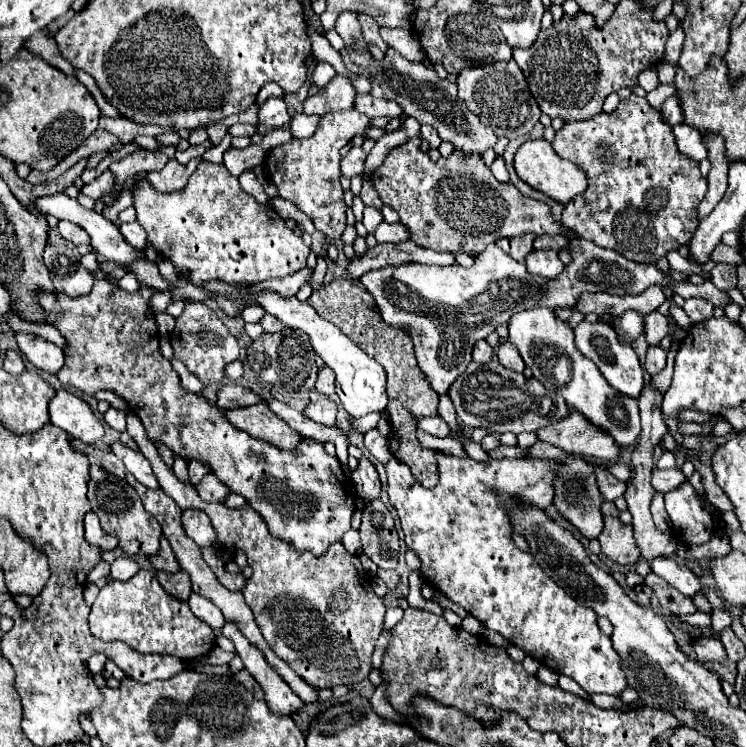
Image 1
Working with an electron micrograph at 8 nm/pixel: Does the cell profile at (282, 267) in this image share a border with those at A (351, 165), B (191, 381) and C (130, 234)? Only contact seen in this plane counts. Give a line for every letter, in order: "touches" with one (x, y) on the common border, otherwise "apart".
A: apart
B: apart
C: touches (145, 231)

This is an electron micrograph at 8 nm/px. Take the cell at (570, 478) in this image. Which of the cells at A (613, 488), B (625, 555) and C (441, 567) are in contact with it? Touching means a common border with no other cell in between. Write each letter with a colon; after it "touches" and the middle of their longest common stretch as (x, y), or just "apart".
A: touches (596, 482)
B: touches (602, 527)
C: touches (558, 473)

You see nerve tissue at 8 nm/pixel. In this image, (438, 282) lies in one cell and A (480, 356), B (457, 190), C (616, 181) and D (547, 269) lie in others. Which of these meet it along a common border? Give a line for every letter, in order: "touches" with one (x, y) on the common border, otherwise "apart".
A: touches (473, 346)
B: touches (485, 248)
C: touches (615, 251)
D: touches (540, 276)

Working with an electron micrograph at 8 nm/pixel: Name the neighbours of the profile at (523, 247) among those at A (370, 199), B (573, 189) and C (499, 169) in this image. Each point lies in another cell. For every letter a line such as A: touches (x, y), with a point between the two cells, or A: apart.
A: apart
B: apart
C: apart

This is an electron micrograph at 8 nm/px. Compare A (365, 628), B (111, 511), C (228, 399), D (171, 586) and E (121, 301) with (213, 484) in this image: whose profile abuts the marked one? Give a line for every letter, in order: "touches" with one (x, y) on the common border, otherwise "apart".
A: touches (204, 499)
B: apart
C: apart
D: apart
E: touches (223, 481)

